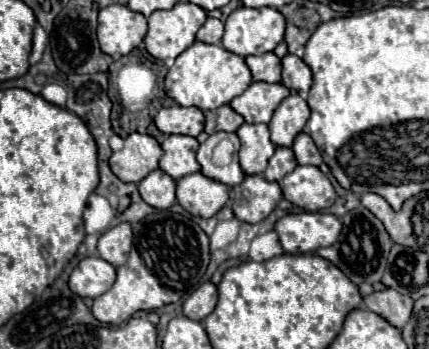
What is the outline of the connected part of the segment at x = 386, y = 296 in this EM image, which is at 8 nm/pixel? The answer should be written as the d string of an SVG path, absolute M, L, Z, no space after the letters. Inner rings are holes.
M385 289L385 291L393 291L393 293L383 293L383 291L371 293L363 299L363 305L369 311L385 317L385 321L389 321L395 329L403 329L411 317L413 301L411 297L401 295L395 289Z

